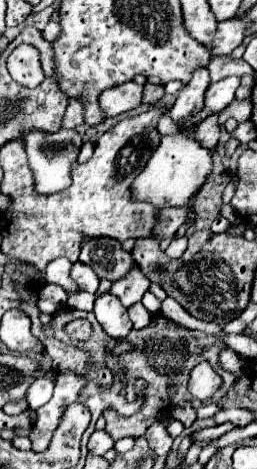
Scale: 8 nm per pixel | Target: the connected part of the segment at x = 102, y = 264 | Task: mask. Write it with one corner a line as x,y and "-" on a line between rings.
90,237
82,243
80,261
90,265
100,279
116,281
132,267
132,257
122,249
122,243
110,237

